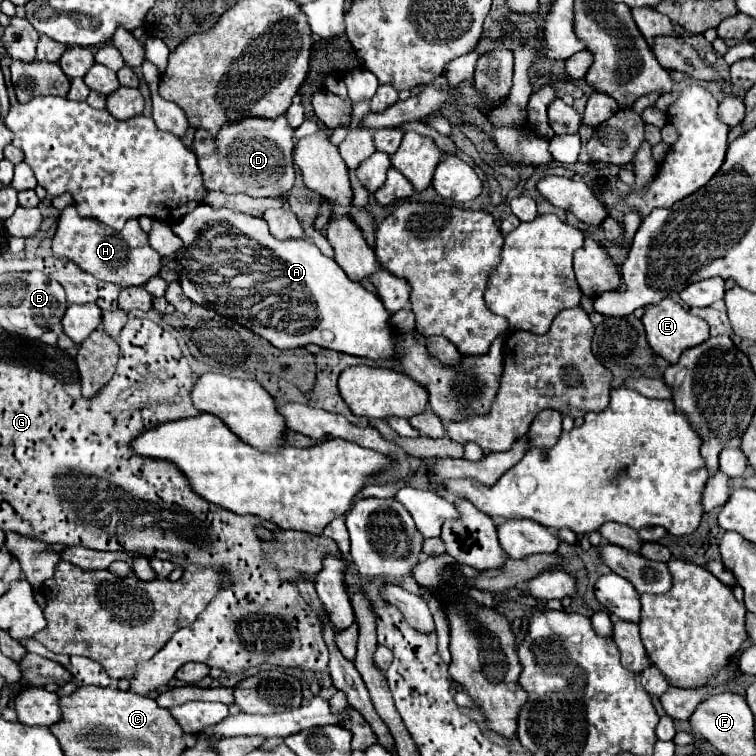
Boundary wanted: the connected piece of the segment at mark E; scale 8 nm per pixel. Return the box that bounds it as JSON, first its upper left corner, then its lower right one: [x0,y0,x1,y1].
[642,299,710,363]

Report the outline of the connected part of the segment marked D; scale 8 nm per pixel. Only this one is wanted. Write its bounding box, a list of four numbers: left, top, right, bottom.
[192,115,294,197]

